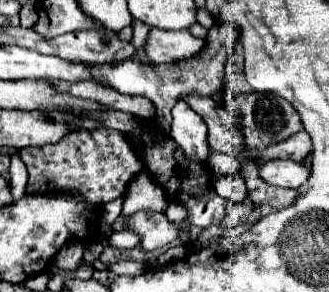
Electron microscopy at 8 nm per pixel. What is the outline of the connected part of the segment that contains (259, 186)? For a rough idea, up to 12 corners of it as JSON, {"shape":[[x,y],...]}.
{"shape":[[245,150],[239,154],[241,174],[255,222],[293,204],[299,192],[265,184],[257,178]]}

